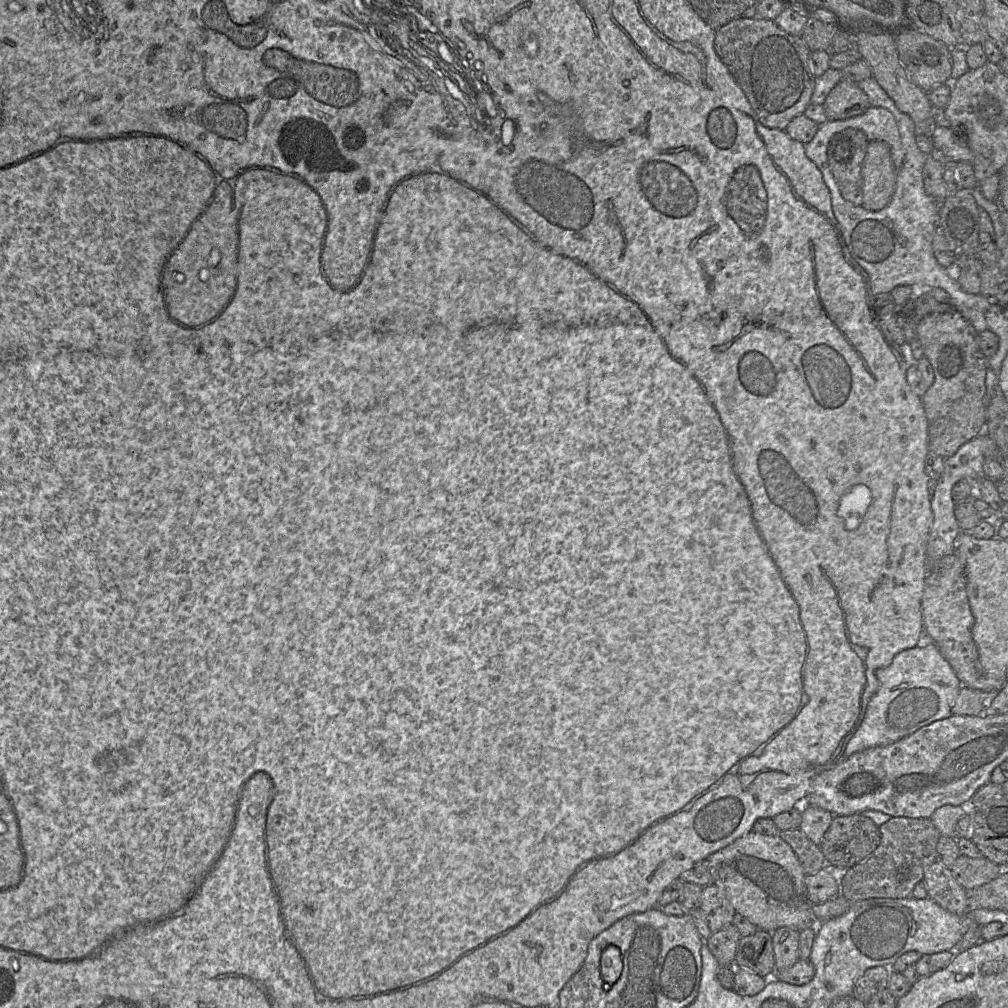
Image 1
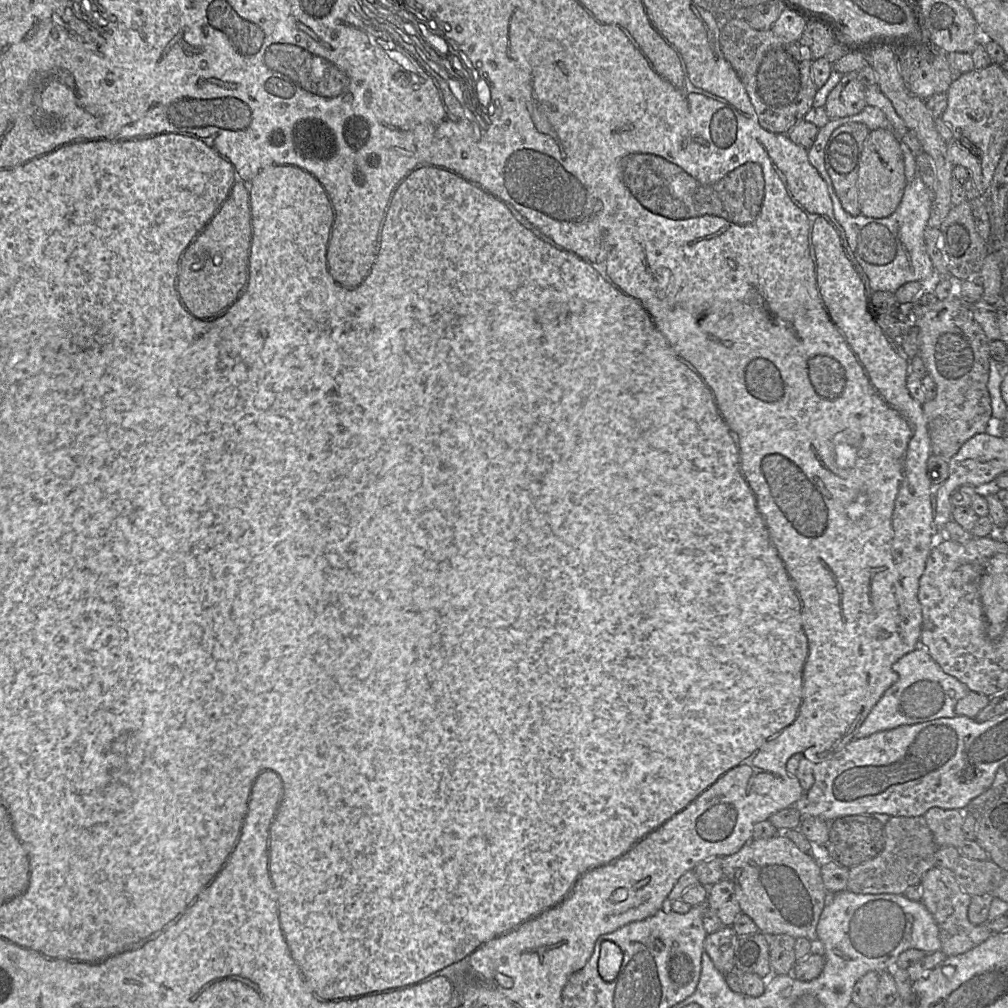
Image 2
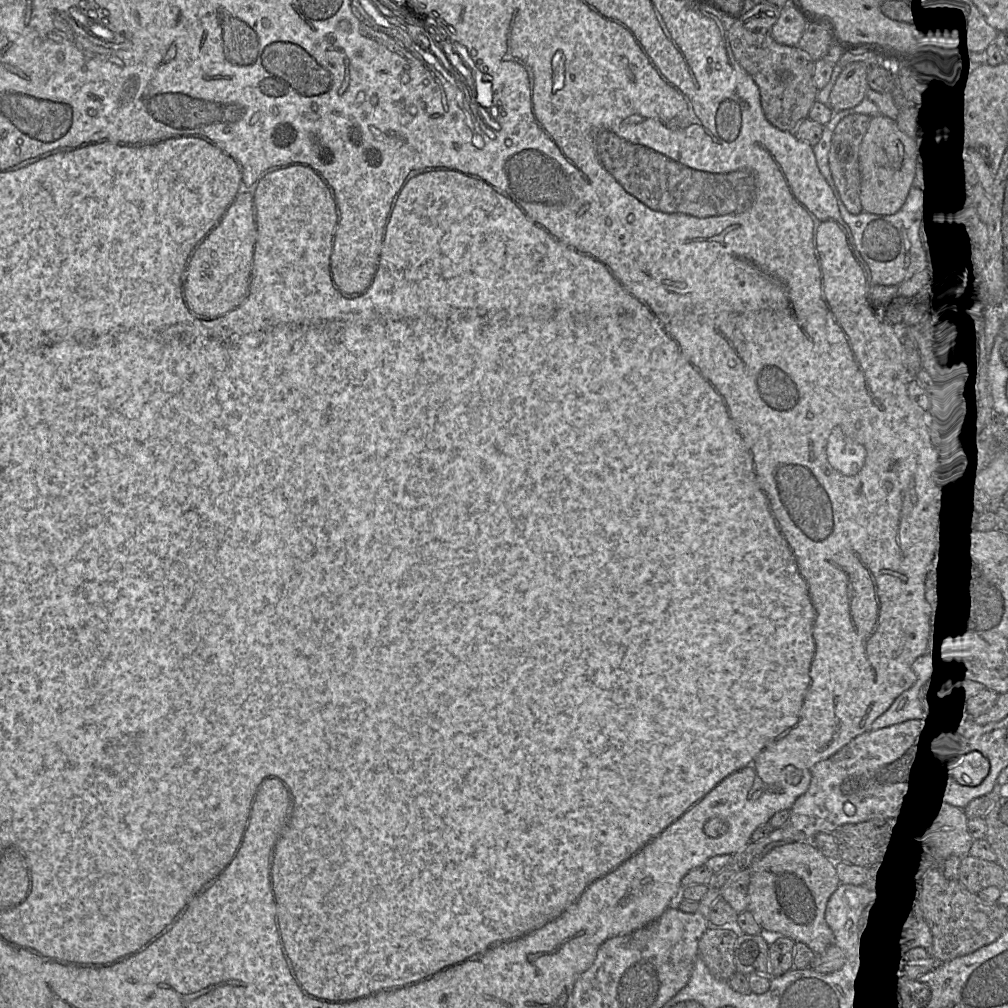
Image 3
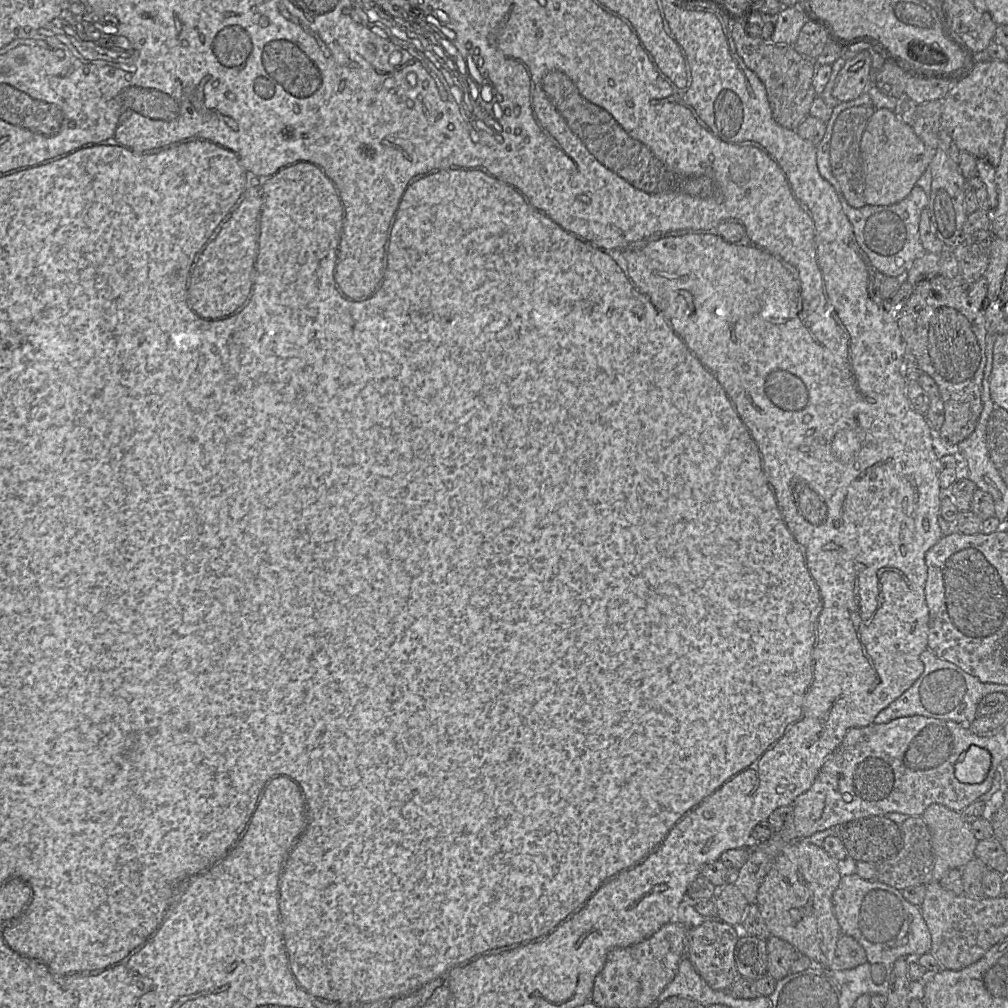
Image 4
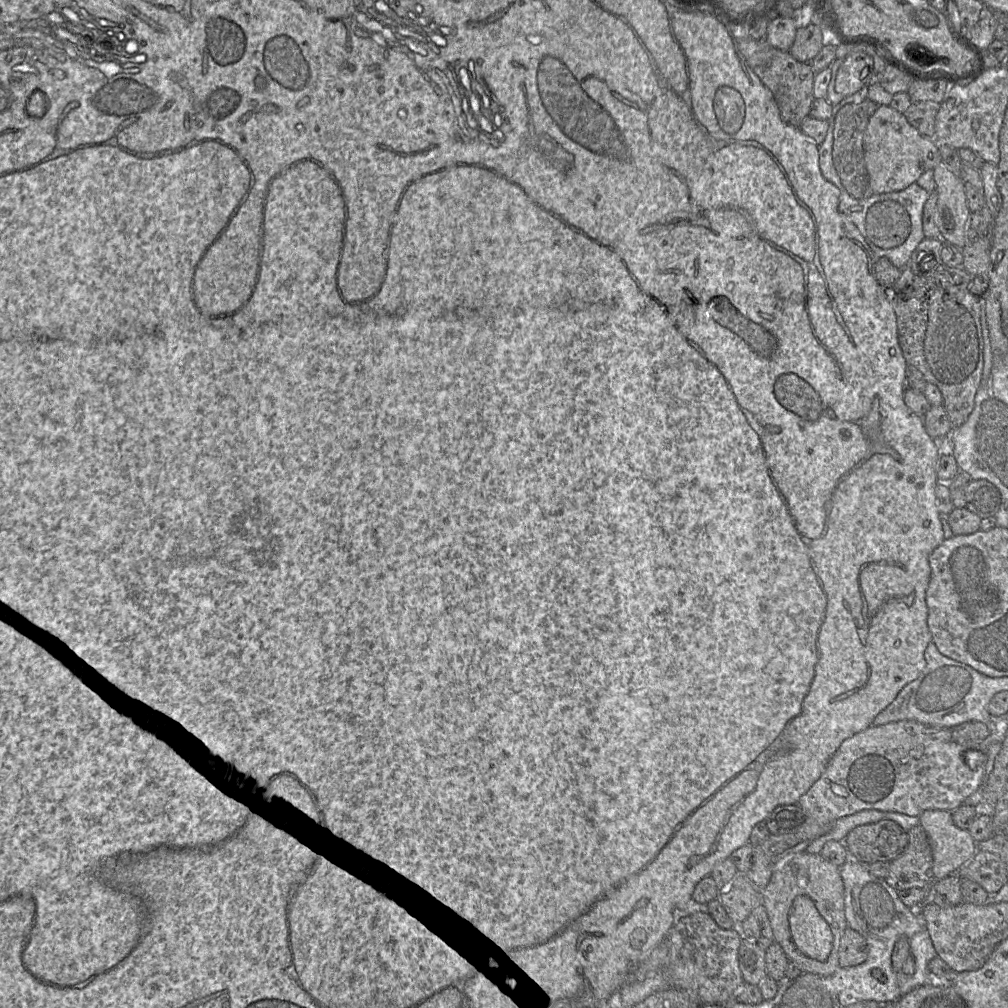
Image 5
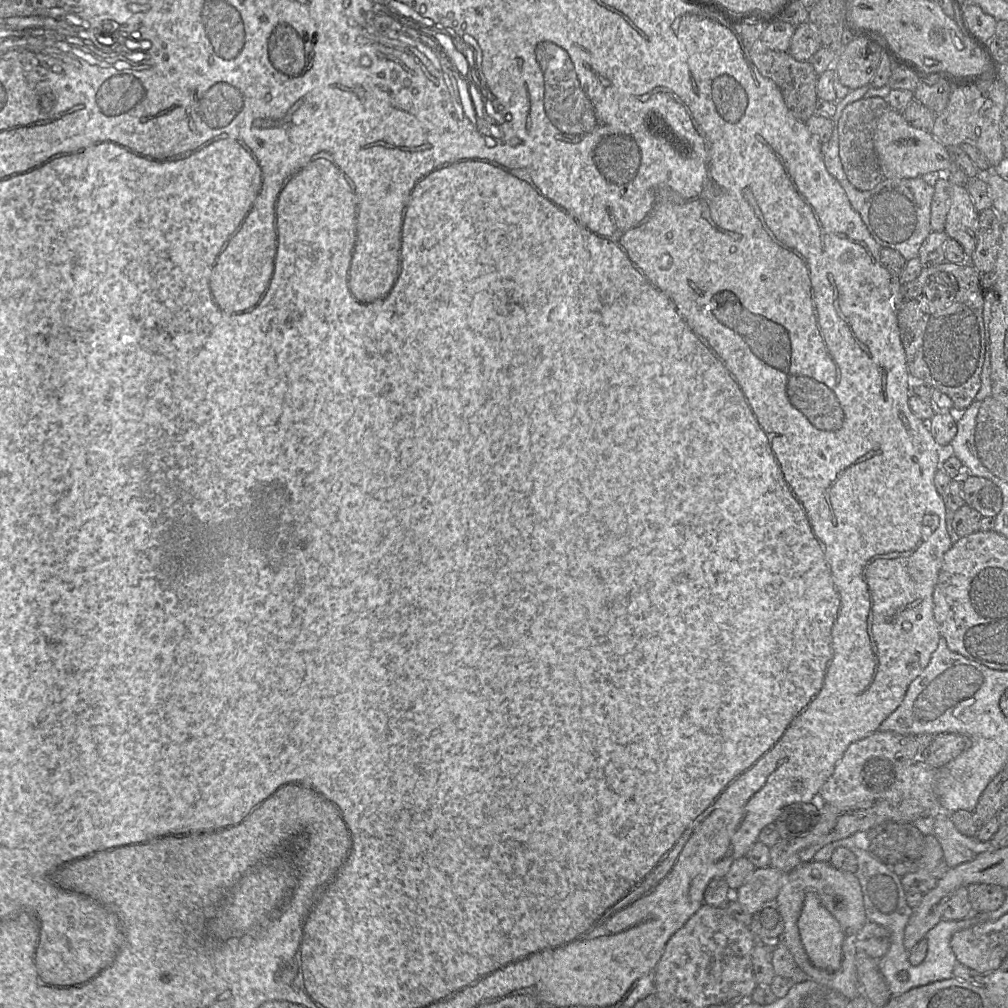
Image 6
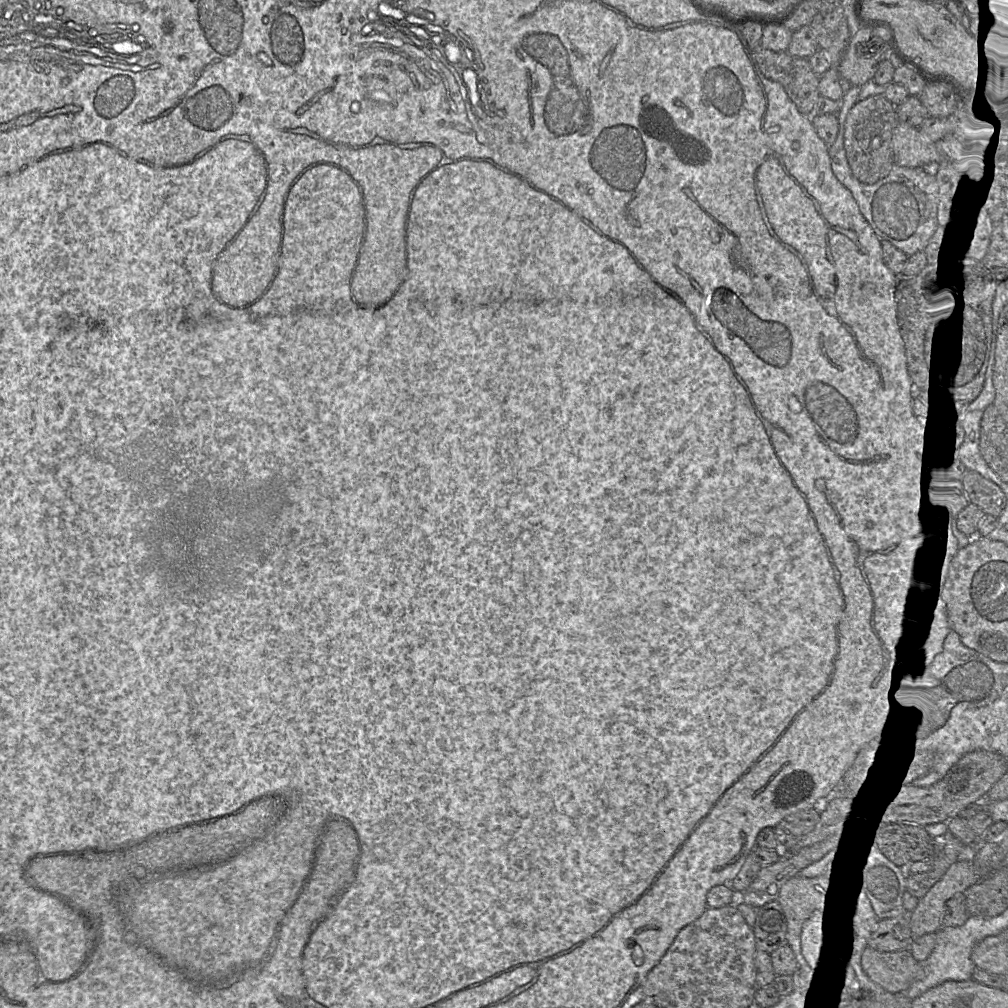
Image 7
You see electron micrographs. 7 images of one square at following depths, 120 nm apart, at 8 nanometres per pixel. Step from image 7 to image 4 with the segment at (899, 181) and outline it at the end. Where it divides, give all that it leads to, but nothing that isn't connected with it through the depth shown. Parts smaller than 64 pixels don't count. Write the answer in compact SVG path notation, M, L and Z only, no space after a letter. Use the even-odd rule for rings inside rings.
M867 91L854 100L839 103L832 109L832 115L826 123L824 137L816 147L817 168L820 175L834 188L843 212L853 227L856 241L867 255L873 268L886 276L903 278L911 264L926 252L920 241L919 222L923 209L928 205L929 196L915 185L907 197L892 205L871 206L865 204L861 208L853 208L847 203L838 181L832 174L830 166L830 139L838 115L842 111L855 106L873 106Z

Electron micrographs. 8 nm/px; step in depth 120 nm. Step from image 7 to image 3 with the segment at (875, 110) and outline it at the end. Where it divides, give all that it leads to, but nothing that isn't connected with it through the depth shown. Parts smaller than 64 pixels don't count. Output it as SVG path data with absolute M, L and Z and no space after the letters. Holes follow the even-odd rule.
M852 114L843 118L833 131L828 153L828 163L832 178L841 200L852 214L862 212L860 200L861 173L859 168L859 148L867 132L871 118L864 114Z

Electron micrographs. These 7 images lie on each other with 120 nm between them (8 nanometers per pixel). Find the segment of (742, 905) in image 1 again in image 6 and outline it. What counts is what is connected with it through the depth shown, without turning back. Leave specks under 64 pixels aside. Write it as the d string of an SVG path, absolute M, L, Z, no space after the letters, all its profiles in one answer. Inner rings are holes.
M810 861L810 862L802 863L784 875L782 884L779 888L779 892L775 900L778 904L779 911L784 924L783 944L788 948L788 950L792 954L797 967L800 968L810 979L816 981L820 985L823 985L829 989L835 990L843 994L845 997L851 1000L851 995L844 994L844 992L848 991L846 984L848 984L850 980L854 980L855 977L854 976L854 972L856 972L855 955L857 953L857 948L855 945L856 936L857 933L861 930L861 928L866 924L866 922L868 922L865 914L861 887L856 875L851 872L837 869L834 866L832 866L829 862ZM808 892L815 893L818 899L820 900L821 904L839 923L840 930L842 933L842 961L840 968L835 972L828 972L826 970L816 967L811 962L810 958L808 957L803 947L797 921L801 914L805 895Z

